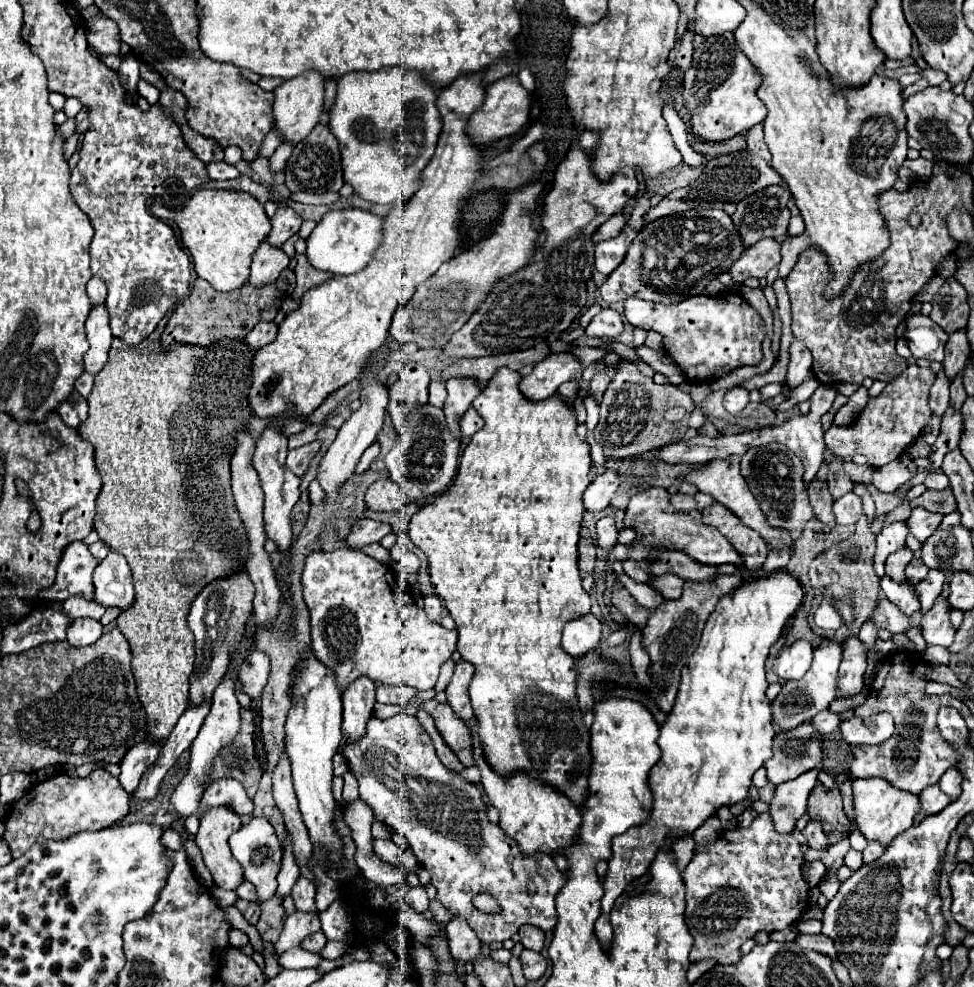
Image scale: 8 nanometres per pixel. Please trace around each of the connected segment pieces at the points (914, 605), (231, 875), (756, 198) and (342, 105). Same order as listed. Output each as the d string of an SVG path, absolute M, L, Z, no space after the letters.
M882 577L880 587L882 587L886 599L892 601L898 609L902 609L902 613L914 615L920 609L920 601L918 601L912 585L908 585L908 583L896 583L890 577Z
M208 809L202 815L196 843L202 849L204 863L220 889L236 891L244 881L242 865L232 857L228 837L240 829L240 817L230 809Z
M780 185L762 189L742 199L732 215L732 221L740 233L744 247L752 247L760 239L780 237L788 229L790 193Z
M390 67L374 73L354 71L340 77L336 85L336 101L330 109L328 127L338 139L344 181L354 187L354 193L360 199L392 205L398 201L408 201L420 189L422 171L436 151L436 141L442 131L442 119L436 109L436 91L426 85L426 81L422 81L420 73Z

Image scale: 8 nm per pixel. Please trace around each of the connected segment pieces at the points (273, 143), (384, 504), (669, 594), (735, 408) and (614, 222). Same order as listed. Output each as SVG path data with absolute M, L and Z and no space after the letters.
M270 133L270 135L264 139L264 143L262 143L262 149L260 149L262 153L260 153L260 155L268 159L268 157L276 151L278 145L280 145L280 141L278 141L278 133Z
M380 479L372 483L366 489L364 501L372 511L400 511L406 505L406 497L402 497L402 491L390 479Z
M660 575L660 577L654 577L654 581L650 583L662 597L664 601L674 601L682 595L682 585L684 581L680 577L674 577L674 575Z
M734 387L734 389L730 389L728 393L726 393L726 397L724 397L724 409L728 411L728 413L740 413L746 405L748 405L748 391L746 389L742 389L742 387Z
M610 217L596 233L594 233L594 243L600 243L600 241L606 241L606 239L612 239L612 237L618 237L624 229L626 221L618 221L616 217Z

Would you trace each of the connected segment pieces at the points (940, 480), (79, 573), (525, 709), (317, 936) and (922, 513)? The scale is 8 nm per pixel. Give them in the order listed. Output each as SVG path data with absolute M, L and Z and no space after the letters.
M932 473L930 477L926 477L924 481L926 489L946 489L948 487L948 481L946 481L946 475L944 473Z
M82 541L70 543L60 559L56 583L38 593L36 607L50 605L54 601L66 601L70 597L92 597L92 573L100 561L94 559Z
M502 367L494 375L494 379L486 385L486 389L474 399L472 405L484 417L486 425L478 433L474 433L472 441L466 445L466 449L460 457L458 473L456 473L450 489L446 489L446 493L442 493L442 497L438 497L438 501L432 501L432 505L420 509L412 517L412 521L408 525L408 537L412 539L412 543L418 549L424 551L424 555L428 559L430 583L432 583L436 595L440 599L444 599L448 613L456 621L456 629L460 635L458 651L462 653L462 659L472 663L476 669L474 679L470 683L470 699L472 699L472 709L476 713L478 737L480 737L480 745L482 745L482 753L484 753L486 761L502 777L510 777L512 773L524 771L526 775L542 781L544 785L558 789L576 807L582 807L584 799L588 797L588 777L592 771L590 731L582 723L582 711L570 709L570 705L568 705L568 703L576 701L576 671L574 671L574 659L562 649L560 639L562 639L562 629L564 629L566 621L578 619L578 617L590 613L590 597L582 589L582 579L578 573L578 551L576 551L580 523L582 523L582 515L584 515L582 493L586 491L586 485L590 485L590 477L588 477L590 463L592 463L590 445L584 443L576 435L576 425L578 425L576 415L574 415L574 411L570 411L566 407L564 401L560 401L556 395L548 397L546 401L538 401L538 403L526 401L522 397L522 393L518 391L518 381L520 381L520 375L516 371Z
M316 931L312 935L308 935L302 943L300 943L306 951L312 951L312 953L320 953L320 949L326 945L326 935L322 931Z
M914 507L914 509L912 509L912 515L910 515L910 519L908 519L910 533L912 533L920 543L924 543L924 541L938 529L938 525L942 523L942 517L944 517L944 515L926 511L924 507Z

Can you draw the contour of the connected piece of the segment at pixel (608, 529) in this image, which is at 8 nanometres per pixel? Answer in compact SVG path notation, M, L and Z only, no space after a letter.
M602 517L598 523L596 523L596 533L598 533L598 545L602 549L612 549L616 545L616 537L618 537L618 529L616 529L616 523L614 523L614 517Z

